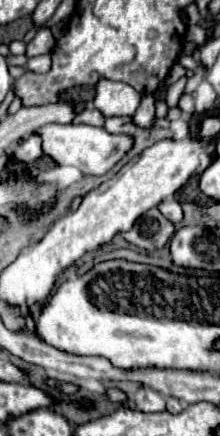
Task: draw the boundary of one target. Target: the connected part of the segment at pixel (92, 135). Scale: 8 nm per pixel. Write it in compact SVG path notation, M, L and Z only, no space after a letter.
M46 124L38 130L34 130L42 138L42 152L44 156L50 156L58 166L78 166L84 174L102 176L106 174L130 148L132 148L132 136L118 136L108 134L104 128L88 126L88 124Z

